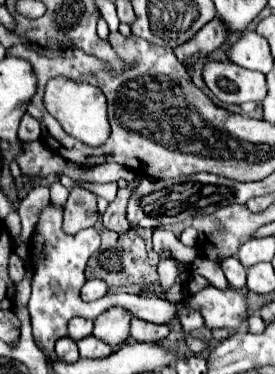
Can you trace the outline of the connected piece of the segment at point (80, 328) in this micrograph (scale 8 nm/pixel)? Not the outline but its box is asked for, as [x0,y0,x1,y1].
[68,318,94,342]

